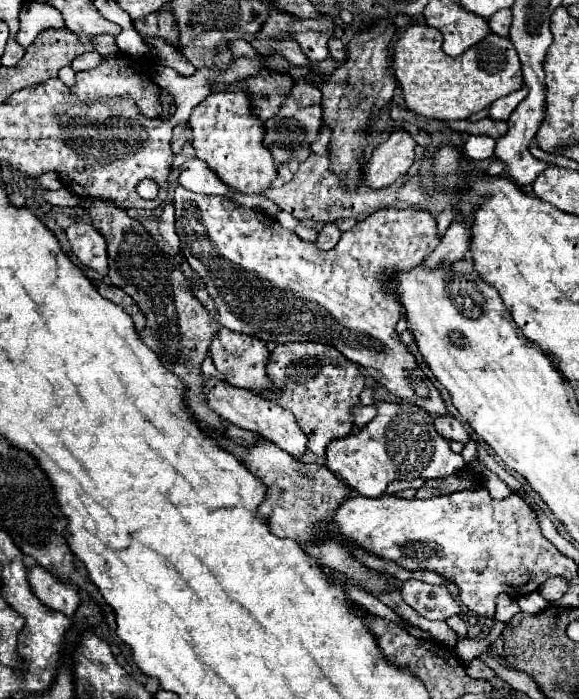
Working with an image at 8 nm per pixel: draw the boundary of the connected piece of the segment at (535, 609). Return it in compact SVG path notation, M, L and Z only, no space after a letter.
M532 592L528 596L520 596L518 598L518 605L521 611L534 615L542 612L548 606L548 602L538 592Z

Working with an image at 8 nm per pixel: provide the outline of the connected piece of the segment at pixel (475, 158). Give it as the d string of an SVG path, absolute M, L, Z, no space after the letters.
M470 136L468 142L462 146L462 154L468 162L482 162L494 156L496 140L490 136Z

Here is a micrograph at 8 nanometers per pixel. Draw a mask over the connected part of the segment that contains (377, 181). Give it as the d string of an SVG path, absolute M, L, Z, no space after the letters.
M404 128L394 130L390 138L382 142L368 160L368 166L364 170L366 184L378 190L404 176L414 164L414 148L416 140Z

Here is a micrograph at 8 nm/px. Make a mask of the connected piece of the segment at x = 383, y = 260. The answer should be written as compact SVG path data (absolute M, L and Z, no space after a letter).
M178 186L174 190L174 208L176 208L176 234L180 238L180 248L182 248L182 254L186 256L188 264L200 274L202 282L206 284L206 290L208 294L214 298L216 302L216 308L218 308L218 322L228 328L228 330L234 330L234 332L242 332L242 334L248 334L248 336L254 336L254 338L260 338L264 342L276 342L276 344L288 344L288 342L304 342L304 340L310 340L310 342L322 342L322 344L328 344L328 346L334 346L336 350L340 350L348 360L352 360L354 364L362 366L374 380L378 380L380 384L384 384L388 388L390 394L398 396L400 400L408 400L410 404L416 404L418 408L426 410L428 414L434 414L434 416L448 416L448 410L444 406L444 400L440 398L438 390L434 388L434 384L428 380L428 376L420 370L420 366L416 364L414 356L408 352L408 348L400 342L399 335L396 334L396 322L403 317L404 312L400 300L394 296L394 294L388 294L388 290L384 290L384 272L386 270L410 270L414 268L418 262L422 262L440 242L440 234L438 234L438 228L436 228L436 218L432 212L428 212L426 208L384 208L384 210L378 210L374 212L372 216L368 216L366 220L358 222L352 230L348 232L342 232L342 238L340 242L336 244L336 248L328 250L328 252L320 252L314 244L310 242L304 242L300 240L294 232L282 228L278 224L276 218L272 216L266 216L258 210L252 210L248 206L242 206L238 204L236 200L230 200L230 198L222 198L222 196L208 196L208 194L194 194L182 186Z

